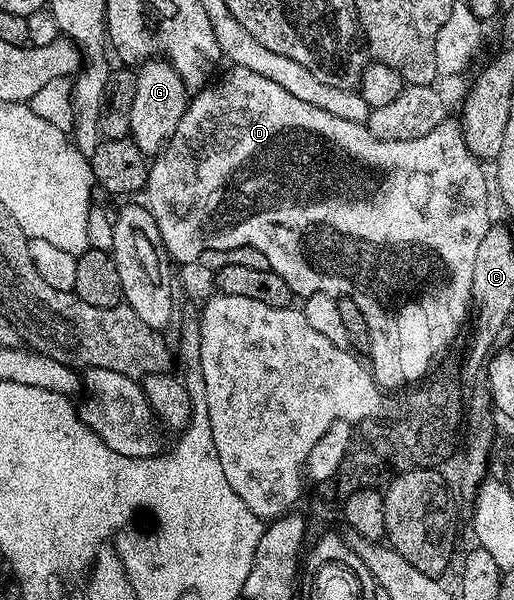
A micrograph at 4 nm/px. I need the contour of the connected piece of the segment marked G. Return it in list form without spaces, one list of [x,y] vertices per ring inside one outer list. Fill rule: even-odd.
[[[154,58],[145,61],[136,69],[135,98],[131,101],[131,126],[129,136],[139,146],[139,150],[147,158],[152,158],[167,146],[171,134],[175,134],[175,126],[179,126],[179,118],[183,118],[185,107],[191,99],[183,78],[163,59]]]

